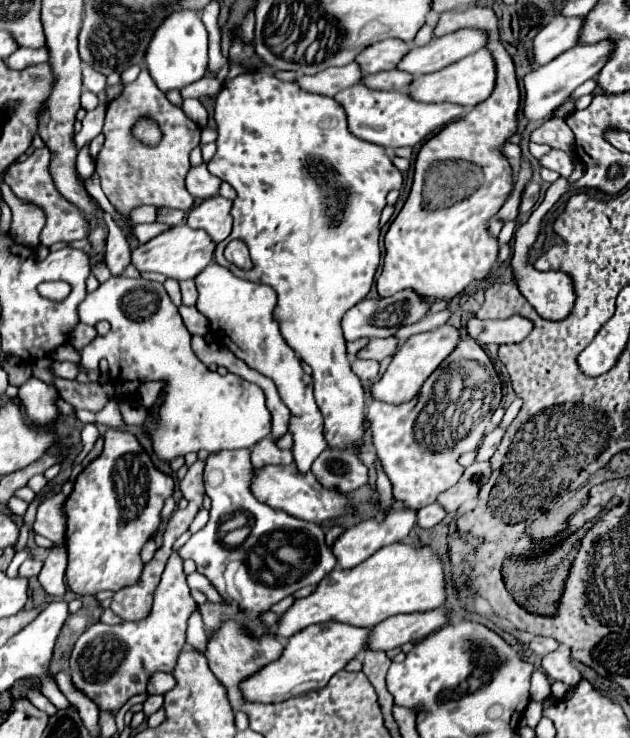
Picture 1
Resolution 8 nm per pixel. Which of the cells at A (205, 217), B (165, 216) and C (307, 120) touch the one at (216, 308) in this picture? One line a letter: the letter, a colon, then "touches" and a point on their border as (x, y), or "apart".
A: apart
B: apart
C: touches (273, 310)

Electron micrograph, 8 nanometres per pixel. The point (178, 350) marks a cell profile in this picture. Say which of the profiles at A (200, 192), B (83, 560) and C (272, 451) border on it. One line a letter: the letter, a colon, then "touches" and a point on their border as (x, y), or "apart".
A: apart
B: touches (116, 428)
C: touches (259, 440)

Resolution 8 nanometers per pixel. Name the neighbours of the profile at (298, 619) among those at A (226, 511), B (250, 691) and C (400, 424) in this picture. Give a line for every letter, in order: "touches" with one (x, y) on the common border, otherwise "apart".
A: touches (325, 576)
B: touches (330, 621)
C: apart

